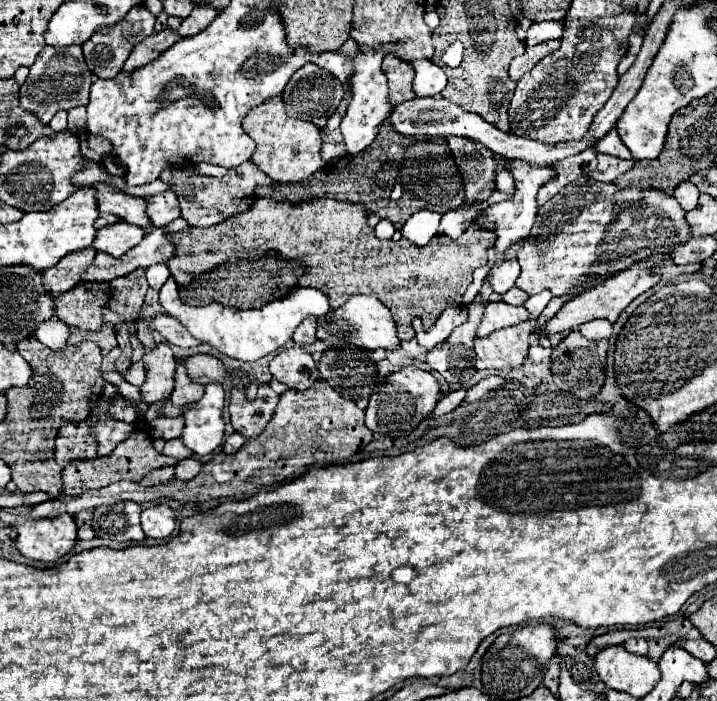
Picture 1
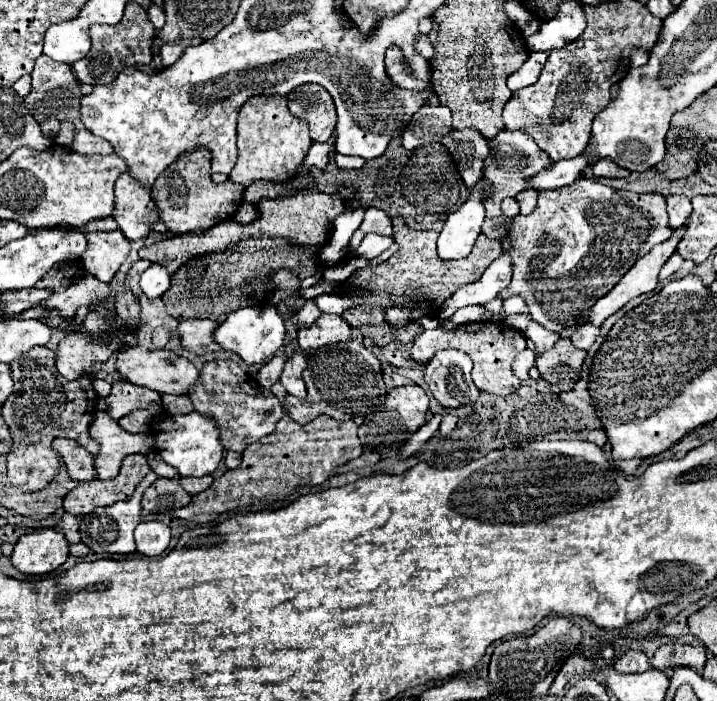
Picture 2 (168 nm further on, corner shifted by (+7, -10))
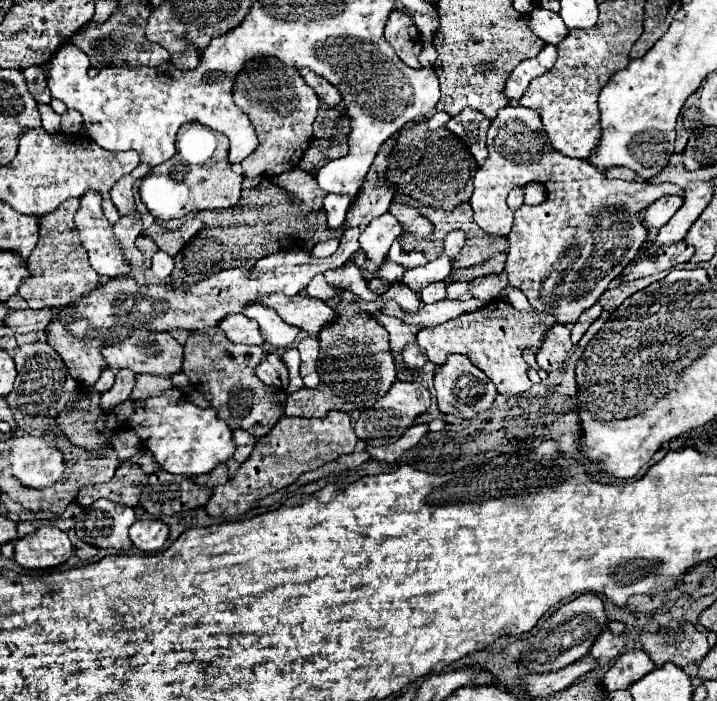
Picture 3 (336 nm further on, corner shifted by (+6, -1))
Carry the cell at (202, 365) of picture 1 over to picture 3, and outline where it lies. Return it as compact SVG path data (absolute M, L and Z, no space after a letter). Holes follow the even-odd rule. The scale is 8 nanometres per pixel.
M135 331L121 343L109 345L101 349L107 365L117 369L131 369L133 373L147 373L157 377L171 377L181 371L183 365L183 347L169 333L151 333L151 331Z

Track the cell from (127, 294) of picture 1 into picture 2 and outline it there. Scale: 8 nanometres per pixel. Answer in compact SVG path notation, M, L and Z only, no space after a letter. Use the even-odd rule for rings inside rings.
M138 260L138 262L132 264L132 268L130 268L128 276L126 276L126 284L128 284L128 288L132 288L132 293L136 298L142 294L139 285L140 277L150 264L152 264L152 262L148 262L148 260Z

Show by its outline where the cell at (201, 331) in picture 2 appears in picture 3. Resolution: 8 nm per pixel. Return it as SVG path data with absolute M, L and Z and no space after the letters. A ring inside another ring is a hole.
M241 313L235 315L227 315L225 319L221 319L221 323L217 325L227 339L231 339L233 343L245 343L245 345L263 345L259 327L255 321L247 319Z

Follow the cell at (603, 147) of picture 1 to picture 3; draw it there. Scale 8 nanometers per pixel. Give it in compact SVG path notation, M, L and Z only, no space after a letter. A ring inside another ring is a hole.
M613 167L613 169L607 169L607 171L605 171L605 177L607 177L607 179L635 181L635 179L637 179L637 173L631 171L631 169L625 169L625 167Z

